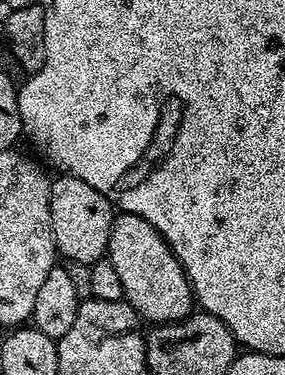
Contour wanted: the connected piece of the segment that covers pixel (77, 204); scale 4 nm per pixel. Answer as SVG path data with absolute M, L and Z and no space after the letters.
M60 174L51 184L51 228L56 252L64 260L96 263L107 254L113 218L113 204L93 185L85 185L72 175Z

